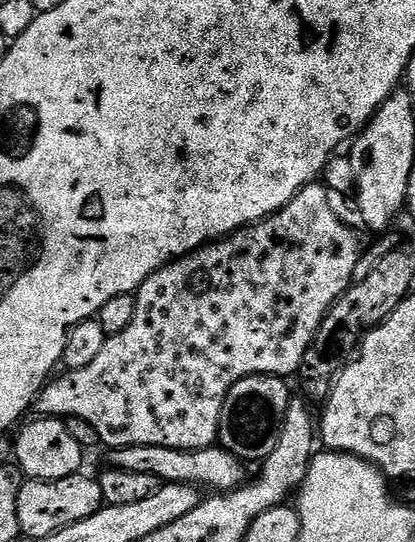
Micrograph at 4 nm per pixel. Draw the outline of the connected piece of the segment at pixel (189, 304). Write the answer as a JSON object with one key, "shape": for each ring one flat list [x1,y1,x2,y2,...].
{"shape":[[310,184,304,186,295,197,291,199,288,204,282,208,282,210,271,215,269,218,264,218,262,222,257,222,253,226,246,226,243,230,236,230,233,234,230,234,227,238,219,238,209,243,208,246,200,246,198,250,191,251,190,254,185,254,181,258,176,258,173,262,168,262,163,268,159,268,145,281,141,287,135,291,135,297,137,303,135,304,135,317,131,319,131,324,118,334,110,334,106,337,103,344,103,352,99,352,99,356,95,356,95,360,91,360,91,364,87,364,87,368,79,368,78,370,71,370,62,373,62,378,54,377,52,381,46,385,45,389,37,395,37,401,35,403,35,410,38,415,48,416,51,418,59,418,62,420,68,420,71,418,78,418,79,420,87,420,87,424,91,424,91,428,95,428,95,432,99,432,102,443,106,447,116,448,119,446,158,446,159,448,175,448,176,450,207,450,210,449,217,442,217,429,219,428,219,416,221,415,221,409,223,408,223,400,227,400,227,392,231,392,231,388,235,388,235,384,239,384,239,380,244,378,250,378,256,374,272,374,275,378,288,379,289,374,296,375,301,369,303,364,303,356,307,352,307,348,315,340,315,336,319,332,319,328,323,324,323,320,327,316,327,312,332,306,340,300,345,293,348,292,349,287,353,285,355,281,355,268,359,264,359,260,363,256,363,250,361,250,361,242,357,239,357,234,340,218,339,215,333,211,334,199,331,197,330,191,321,184]]}

